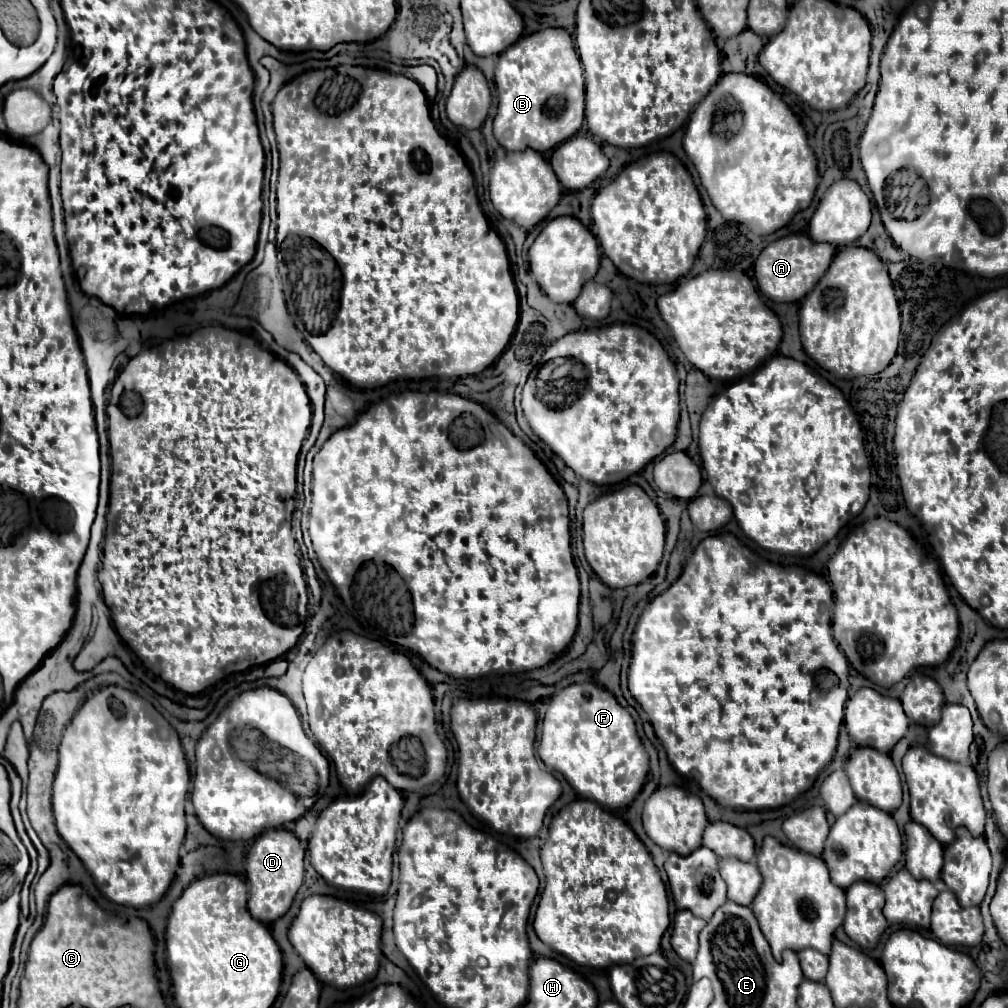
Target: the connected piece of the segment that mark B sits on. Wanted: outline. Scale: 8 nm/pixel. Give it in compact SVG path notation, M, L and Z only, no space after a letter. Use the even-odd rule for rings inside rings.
M550 27L520 37L512 47L500 53L494 81L498 91L494 137L506 151L524 151L530 147L544 153L572 137L582 127L585 80L580 57L568 31Z

